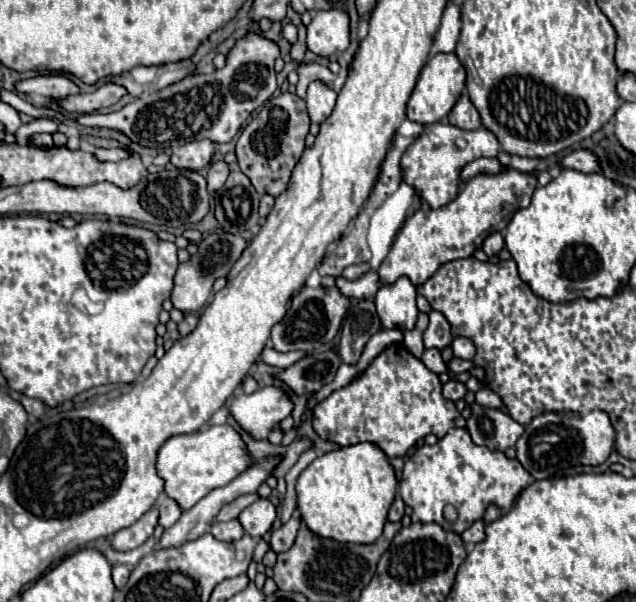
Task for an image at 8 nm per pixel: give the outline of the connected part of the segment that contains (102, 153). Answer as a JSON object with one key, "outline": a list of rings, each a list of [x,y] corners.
{"outline":[[[96,148],[92,154],[94,154],[100,162],[118,162],[118,160],[122,160],[122,158],[128,158],[128,152],[118,150],[118,148],[112,148],[112,150]]]}

